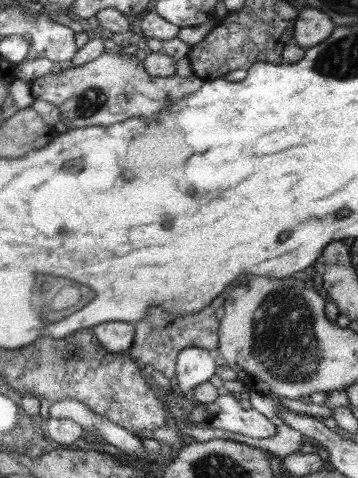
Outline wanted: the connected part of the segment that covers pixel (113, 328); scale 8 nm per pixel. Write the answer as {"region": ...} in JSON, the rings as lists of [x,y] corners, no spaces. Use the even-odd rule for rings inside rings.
{"region":[[[108,322],[91,329],[101,346],[111,354],[129,353],[133,346],[136,325],[124,322]]]}

